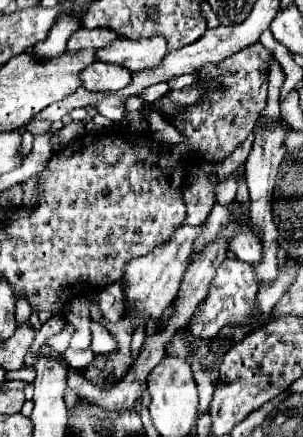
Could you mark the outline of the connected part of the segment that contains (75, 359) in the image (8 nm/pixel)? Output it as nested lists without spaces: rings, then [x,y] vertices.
[[[68,348],[64,352],[64,358],[72,364],[72,368],[84,368],[84,366],[88,366],[92,362],[94,352],[90,348],[86,348],[86,350],[72,350],[72,348]]]

